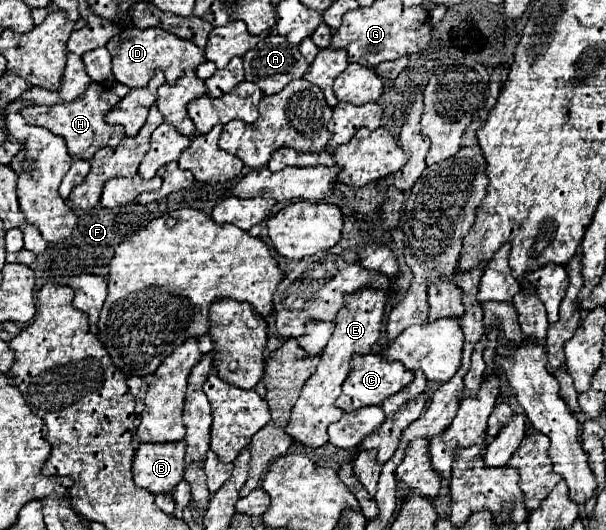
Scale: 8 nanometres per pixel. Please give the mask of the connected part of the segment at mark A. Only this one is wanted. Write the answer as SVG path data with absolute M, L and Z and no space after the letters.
M267 35L267 37L263 37L255 45L255 49L251 49L251 51L247 51L243 55L243 63L245 63L245 81L257 83L265 95L279 93L279 89L283 89L293 79L301 79L305 75L305 71L309 69L309 63L299 53L299 47L291 45L281 35Z

